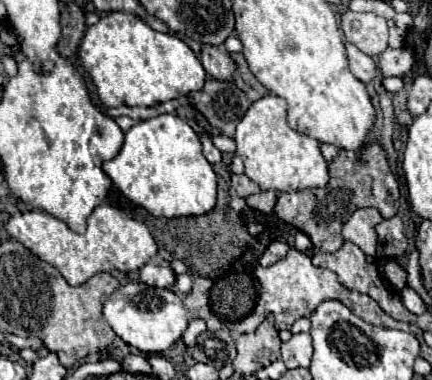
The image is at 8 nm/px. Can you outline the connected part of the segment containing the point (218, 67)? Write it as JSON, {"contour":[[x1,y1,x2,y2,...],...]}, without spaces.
{"contour":[[204,44,200,54,198,54,198,60,202,62,204,70,216,78,216,80,232,80,234,76,234,62,232,58,228,56,228,52,220,50,218,46,210,46,210,44]]}

